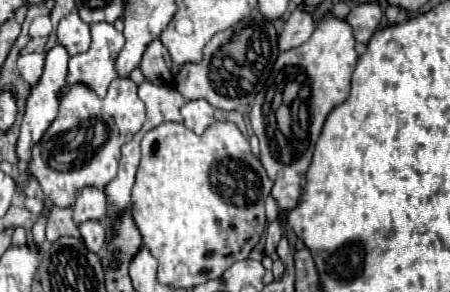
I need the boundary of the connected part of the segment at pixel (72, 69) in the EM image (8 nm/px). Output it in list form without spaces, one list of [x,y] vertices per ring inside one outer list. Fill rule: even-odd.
[[[90,23],[90,37],[92,37],[90,49],[86,53],[78,53],[78,55],[72,55],[68,59],[66,85],[58,91],[58,99],[62,99],[62,95],[66,95],[66,91],[70,91],[70,87],[76,85],[76,83],[82,83],[82,85],[90,87],[98,97],[104,97],[110,81],[116,79],[114,61],[116,61],[116,57],[118,57],[122,45],[124,45],[124,35],[118,33],[114,29],[114,25],[110,25],[110,23]]]

